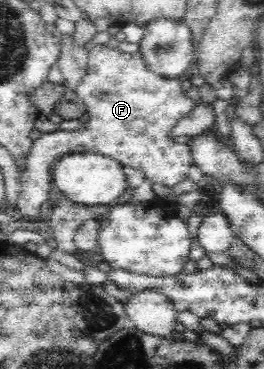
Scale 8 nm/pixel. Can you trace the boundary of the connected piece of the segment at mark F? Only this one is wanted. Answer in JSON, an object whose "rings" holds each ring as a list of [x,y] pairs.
{"rings":[[[103,44],[88,52],[88,69],[74,90],[85,104],[89,120],[72,132],[43,133],[34,141],[27,167],[20,180],[16,216],[27,221],[41,219],[40,207],[49,199],[52,169],[61,158],[84,150],[113,158],[121,165],[139,170],[151,183],[177,186],[188,178],[193,156],[188,144],[175,143],[169,136],[172,128],[193,110],[195,100],[181,91],[180,78],[169,80],[150,71],[140,53],[126,53]]]}

